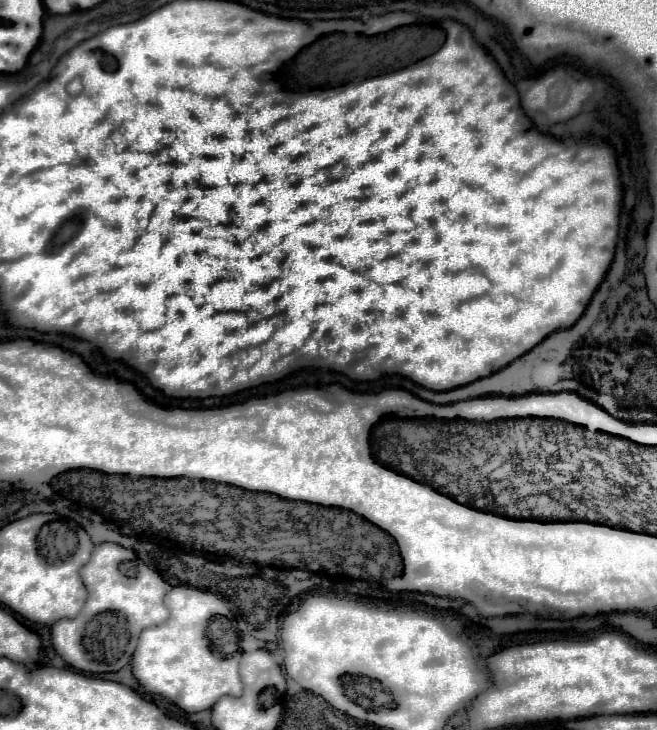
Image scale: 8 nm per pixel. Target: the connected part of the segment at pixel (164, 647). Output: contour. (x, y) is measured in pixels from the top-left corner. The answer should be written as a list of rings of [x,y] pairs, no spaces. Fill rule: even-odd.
[[[173,587],[165,595],[165,605],[171,611],[171,617],[163,625],[145,629],[133,653],[133,675],[143,685],[145,693],[159,693],[187,713],[211,709],[213,703],[217,703],[217,699],[223,695],[241,695],[241,651],[233,655],[221,655],[211,649],[211,643],[207,639],[207,623],[213,617],[231,615],[227,603],[209,591]]]

